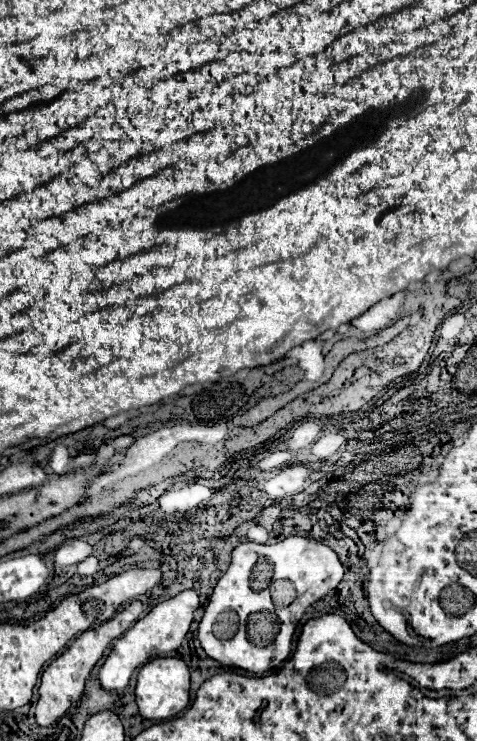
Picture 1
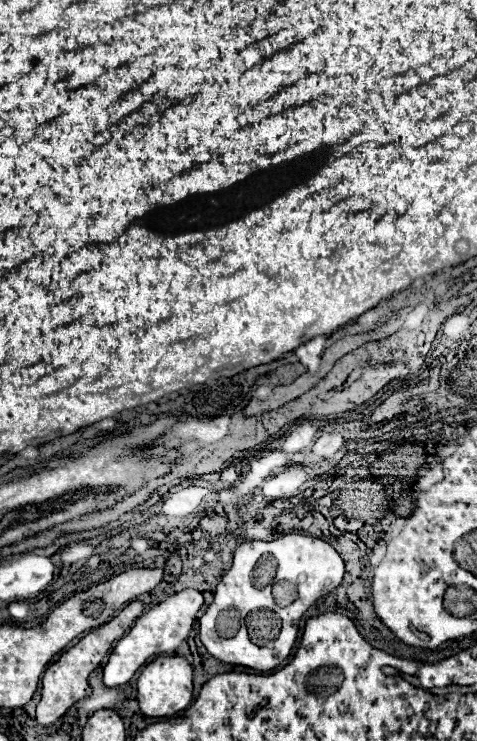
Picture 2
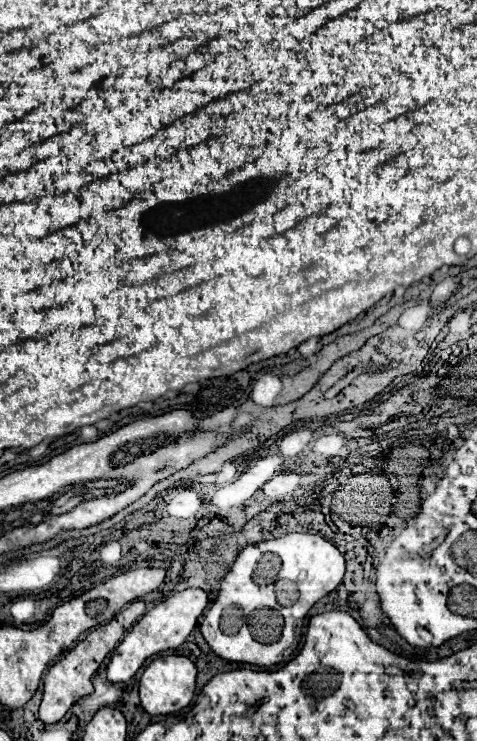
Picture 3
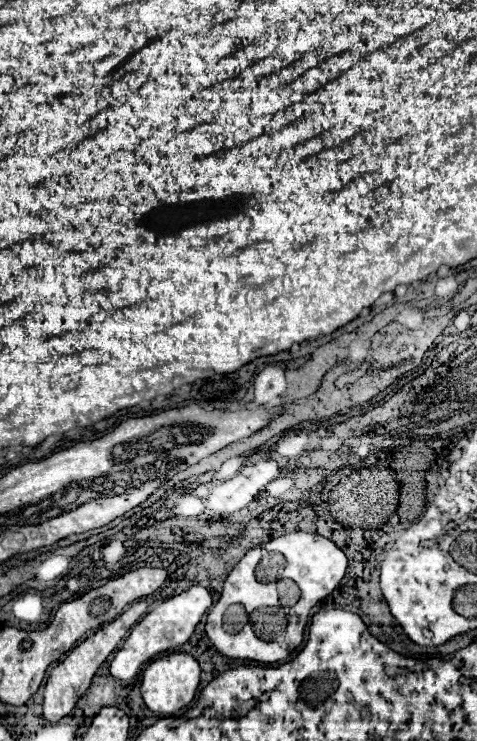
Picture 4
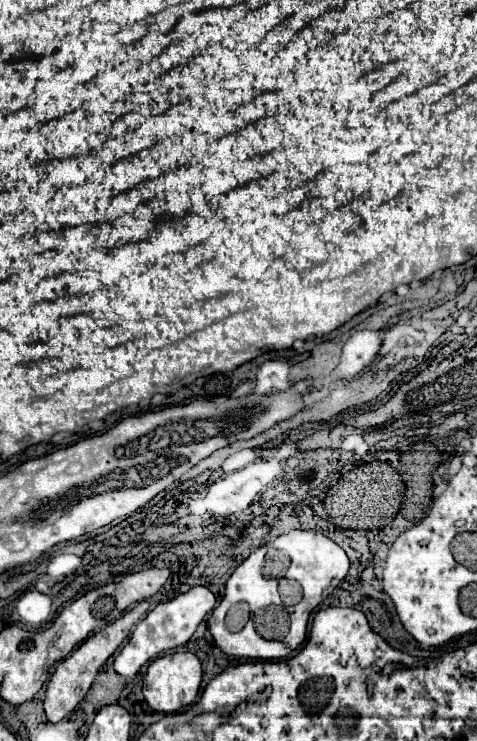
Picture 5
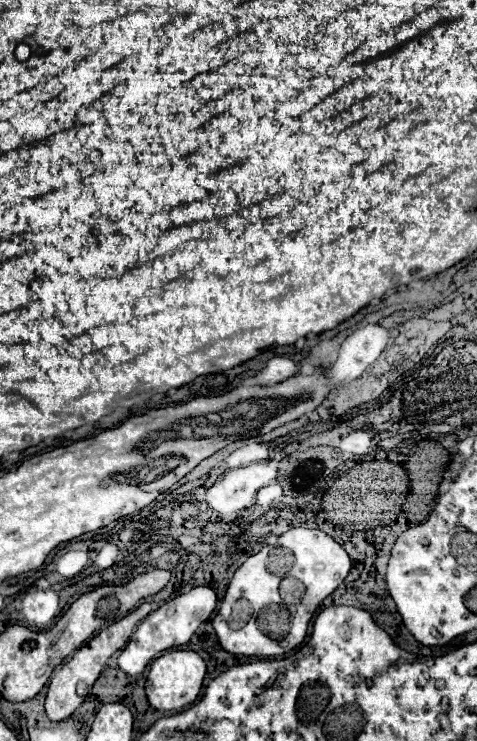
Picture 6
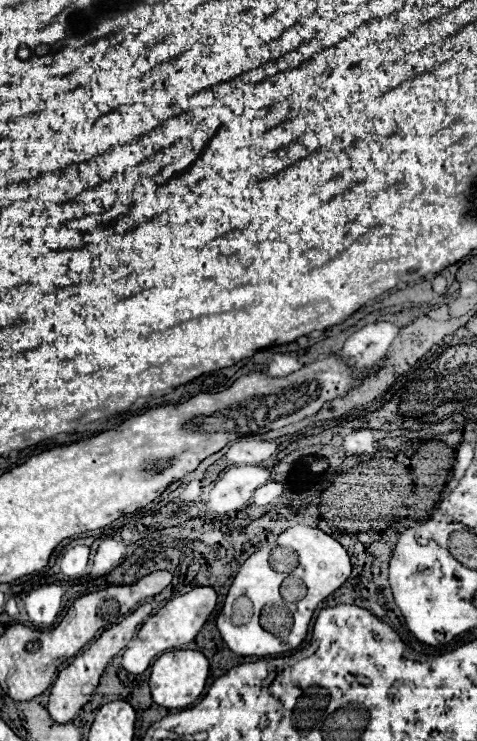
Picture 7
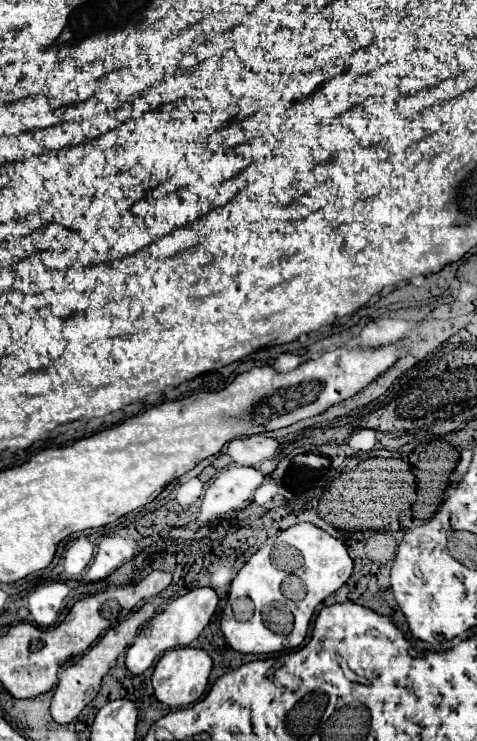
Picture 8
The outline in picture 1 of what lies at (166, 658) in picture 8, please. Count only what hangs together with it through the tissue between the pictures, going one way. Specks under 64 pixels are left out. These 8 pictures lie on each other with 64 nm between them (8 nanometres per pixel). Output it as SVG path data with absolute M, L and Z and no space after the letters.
M156 658L148 664L144 664L138 672L136 680L136 704L140 710L140 716L146 720L164 720L180 710L184 710L190 702L190 672L188 666L178 658Z

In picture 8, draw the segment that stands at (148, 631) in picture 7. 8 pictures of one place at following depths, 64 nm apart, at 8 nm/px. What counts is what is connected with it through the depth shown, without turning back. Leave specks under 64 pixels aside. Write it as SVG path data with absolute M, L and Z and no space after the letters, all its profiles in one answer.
M196 588L184 596L174 598L172 602L168 602L164 612L160 612L148 620L148 624L140 630L136 642L126 650L126 668L132 674L142 674L144 670L148 670L154 664L156 658L160 658L170 648L188 646L208 626L216 608L218 608L218 596L212 588Z

